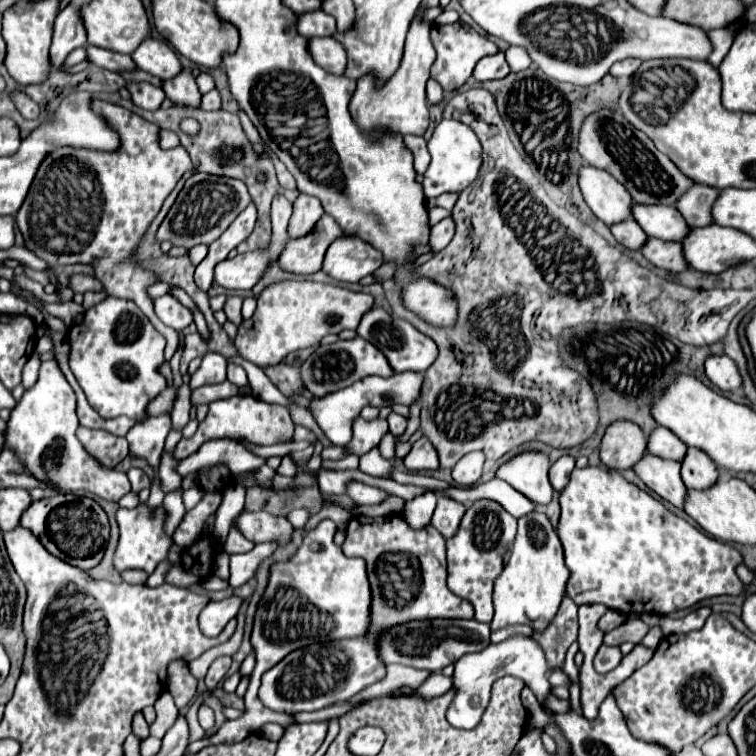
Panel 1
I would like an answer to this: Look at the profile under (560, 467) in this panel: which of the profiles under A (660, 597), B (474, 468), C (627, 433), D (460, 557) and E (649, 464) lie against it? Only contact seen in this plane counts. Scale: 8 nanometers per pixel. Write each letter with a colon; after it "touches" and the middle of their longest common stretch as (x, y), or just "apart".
A: touches (569, 479)
B: apart
C: apart
D: apart
E: apart

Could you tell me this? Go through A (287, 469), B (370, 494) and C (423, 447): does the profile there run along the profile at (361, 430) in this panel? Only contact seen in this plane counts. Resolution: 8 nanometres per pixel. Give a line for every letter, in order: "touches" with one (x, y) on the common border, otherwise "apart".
A: apart
B: apart
C: apart

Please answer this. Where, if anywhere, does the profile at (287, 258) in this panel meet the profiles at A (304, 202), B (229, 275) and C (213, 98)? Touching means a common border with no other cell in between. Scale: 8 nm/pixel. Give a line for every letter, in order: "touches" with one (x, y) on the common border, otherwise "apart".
A: touches (310, 231)
B: touches (283, 250)
C: apart

